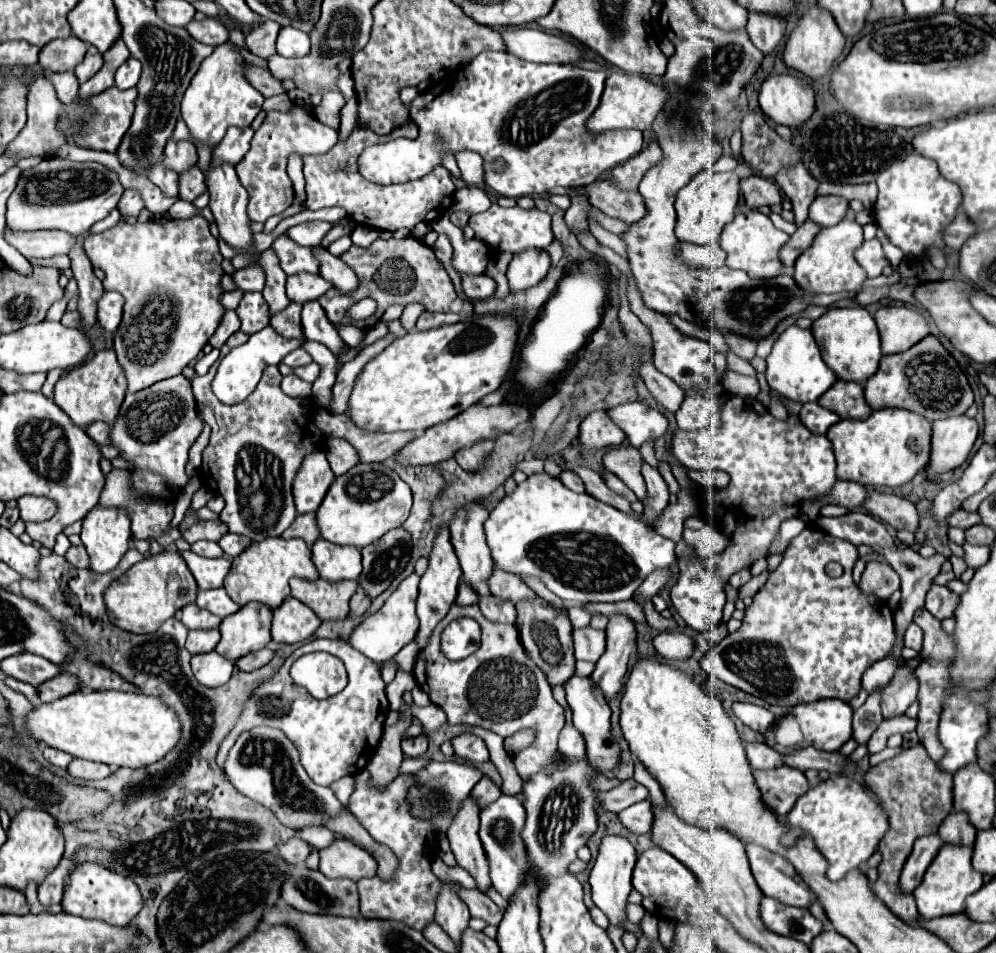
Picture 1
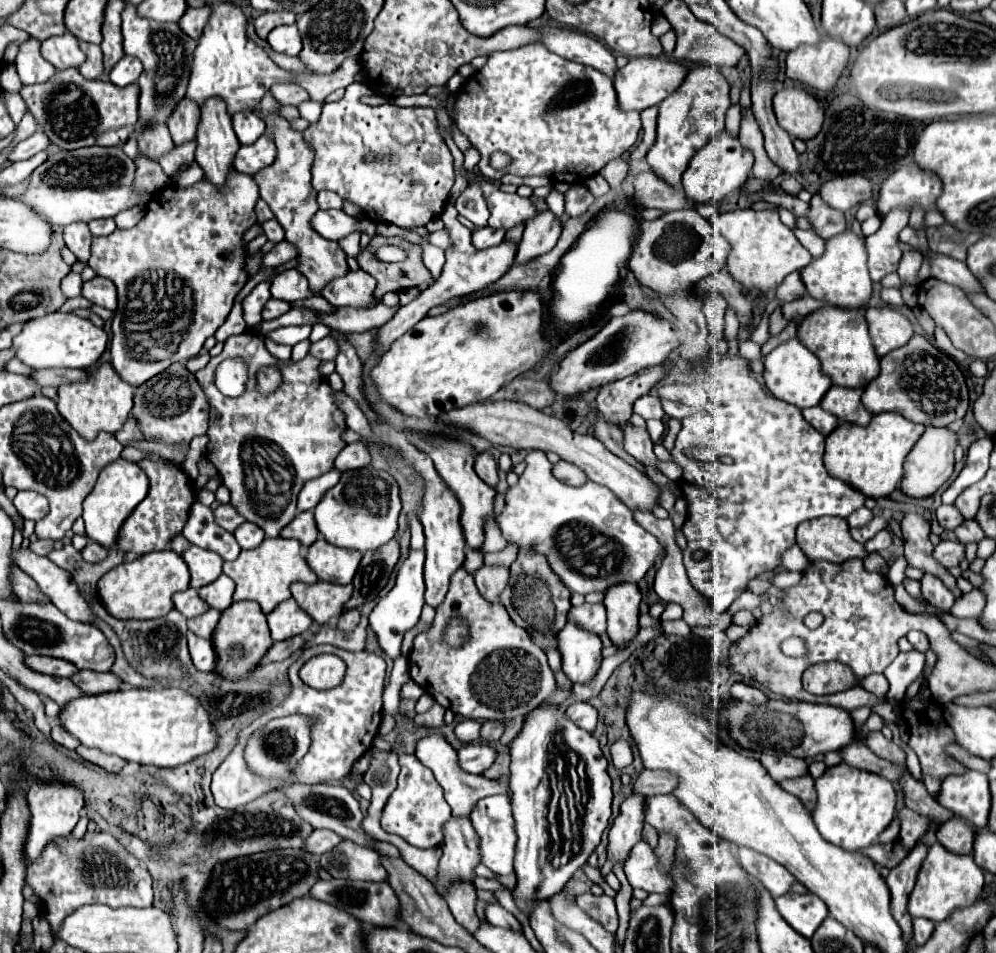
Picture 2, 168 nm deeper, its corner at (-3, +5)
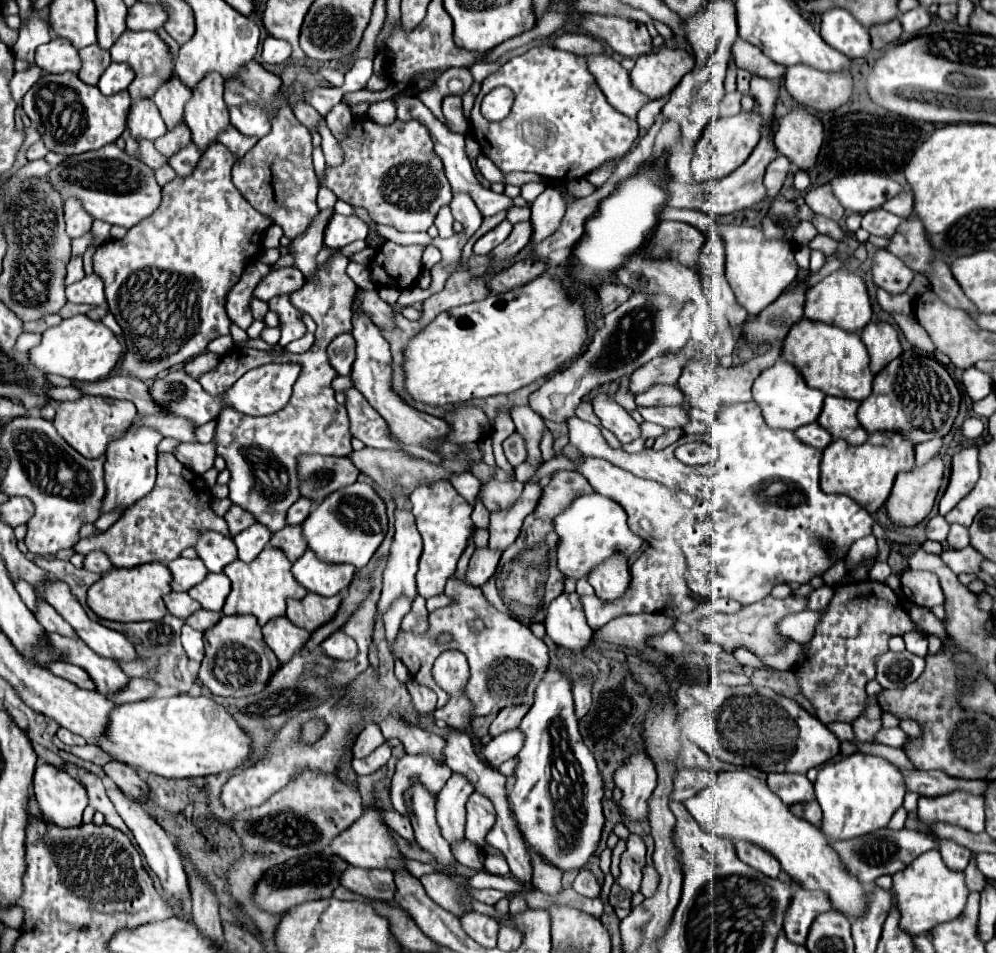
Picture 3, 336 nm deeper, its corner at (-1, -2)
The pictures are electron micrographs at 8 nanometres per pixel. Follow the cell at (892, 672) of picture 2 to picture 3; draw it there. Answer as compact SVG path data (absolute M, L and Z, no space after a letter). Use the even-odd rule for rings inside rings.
M887 650L887 654L879 656L879 662L875 662L875 666L877 666L875 678L883 688L903 688L923 672L925 658L915 656L909 650L903 652Z

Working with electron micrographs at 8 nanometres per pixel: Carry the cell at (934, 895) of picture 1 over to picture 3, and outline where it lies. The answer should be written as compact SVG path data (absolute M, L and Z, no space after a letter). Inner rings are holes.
M931 850L927 854L921 854L915 862L911 862L907 870L901 870L893 876L893 894L895 906L901 914L899 926L907 930L911 936L919 936L941 922L955 920L965 908L969 890L965 886L965 874L949 870L943 864L941 854L937 850Z

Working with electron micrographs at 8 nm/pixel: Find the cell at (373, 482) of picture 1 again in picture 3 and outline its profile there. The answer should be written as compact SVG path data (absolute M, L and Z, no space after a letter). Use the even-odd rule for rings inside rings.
M355 482L329 494L307 516L301 528L309 550L313 550L319 560L327 564L351 564L355 568L363 568L387 534L385 504L369 484Z

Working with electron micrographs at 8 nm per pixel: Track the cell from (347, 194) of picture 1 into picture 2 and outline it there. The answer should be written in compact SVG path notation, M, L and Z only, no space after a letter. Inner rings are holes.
M351 83L345 91L345 97L337 103L323 105L323 113L317 123L309 125L303 131L307 145L313 149L315 159L311 165L313 173L313 189L315 191L335 191L345 201L359 205L365 217L373 219L375 223L393 223L399 227L421 227L427 225L433 217L443 213L445 201L449 191L455 183L453 177L453 157L447 149L445 141L439 135L435 111L431 107L397 107L393 103L383 103L377 107L365 105L359 99L367 95L365 83ZM367 153L379 155L383 161L367 165L363 157Z

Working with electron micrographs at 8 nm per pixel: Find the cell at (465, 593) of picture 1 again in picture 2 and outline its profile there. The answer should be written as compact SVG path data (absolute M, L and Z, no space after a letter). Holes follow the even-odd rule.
M469 549L469 551L467 551L467 559L465 559L465 563L463 563L465 571L471 573L471 575L475 575L475 571L481 569L481 565L483 565L483 553Z

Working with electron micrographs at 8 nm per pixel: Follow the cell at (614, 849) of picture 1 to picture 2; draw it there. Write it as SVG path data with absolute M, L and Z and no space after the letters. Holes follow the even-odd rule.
M631 795L621 805L621 815L613 821L609 829L609 845L607 845L607 859L611 865L627 863L629 851L637 841L641 841L643 829L643 801L641 795Z

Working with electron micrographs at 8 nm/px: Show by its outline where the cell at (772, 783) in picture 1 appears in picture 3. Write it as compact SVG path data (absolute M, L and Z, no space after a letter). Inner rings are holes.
M807 802L807 804L793 804L789 808L797 818L803 818L807 822L811 822L813 826L819 828L819 822L823 820L821 818L821 810L819 810L819 804L817 802Z

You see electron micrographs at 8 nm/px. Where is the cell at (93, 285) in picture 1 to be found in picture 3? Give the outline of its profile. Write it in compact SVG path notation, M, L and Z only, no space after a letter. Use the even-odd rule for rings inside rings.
M67 198L65 202L65 222L67 222L67 234L71 238L83 236L85 232L91 230L91 216L79 206L79 202L75 202L75 198Z

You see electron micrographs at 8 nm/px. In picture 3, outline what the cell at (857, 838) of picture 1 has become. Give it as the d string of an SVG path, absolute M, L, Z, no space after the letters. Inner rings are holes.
M853 752L839 762L825 764L815 780L815 796L823 810L821 832L833 840L849 840L883 828L889 824L893 812L903 804L905 792L903 774L887 758Z

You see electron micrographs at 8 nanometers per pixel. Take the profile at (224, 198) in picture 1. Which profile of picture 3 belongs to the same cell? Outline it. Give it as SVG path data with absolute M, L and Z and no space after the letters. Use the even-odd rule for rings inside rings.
M207 74L207 78L195 86L185 106L185 124L193 134L193 142L203 150L217 142L219 132L229 126L227 104L223 102L223 78L219 78L219 74Z

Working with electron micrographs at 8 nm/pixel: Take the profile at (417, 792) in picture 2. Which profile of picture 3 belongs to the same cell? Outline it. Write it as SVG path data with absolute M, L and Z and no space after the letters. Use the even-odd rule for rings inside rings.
M413 754L413 756L403 756L397 762L397 770L393 776L393 784L391 784L391 800L393 806L399 814L407 816L407 808L403 802L403 792L415 784L421 782L427 786L427 790L437 796L437 792L445 786L445 782L449 780L449 776L453 774L453 770L443 764L443 762L435 762L435 758L431 758L429 754Z

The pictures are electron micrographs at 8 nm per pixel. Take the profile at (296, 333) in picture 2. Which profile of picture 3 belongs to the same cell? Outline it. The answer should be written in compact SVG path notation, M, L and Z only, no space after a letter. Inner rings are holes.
M285 294L285 296L271 298L267 302L269 310L279 314L279 324L281 324L281 340L279 340L279 344L281 346L287 346L289 342L301 338L307 332L303 320L301 320L301 312L291 304L289 298L291 298L291 294Z

